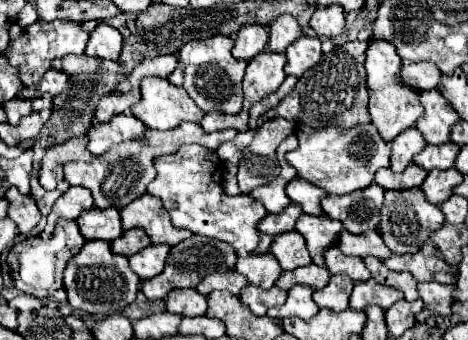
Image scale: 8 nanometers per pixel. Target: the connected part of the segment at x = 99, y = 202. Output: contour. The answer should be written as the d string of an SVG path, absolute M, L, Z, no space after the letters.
M180 123L176 129L170 129L164 133L148 129L142 139L136 139L132 143L118 143L118 147L112 147L106 155L102 155L102 159L94 157L92 161L70 161L70 163L66 163L64 177L70 185L88 187L92 191L96 207L100 207L100 209L104 209L104 207L122 209L124 205L128 205L130 201L134 201L136 197L146 193L146 187L152 181L154 157L164 155L164 153L174 153L180 145L186 145L186 143L198 143L202 147L216 151L222 143L226 143L234 137L236 137L234 129L206 133L206 131L202 131L200 123Z

